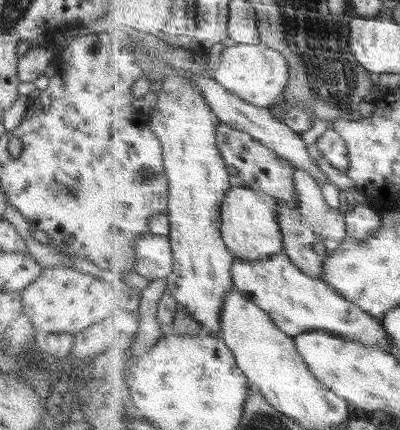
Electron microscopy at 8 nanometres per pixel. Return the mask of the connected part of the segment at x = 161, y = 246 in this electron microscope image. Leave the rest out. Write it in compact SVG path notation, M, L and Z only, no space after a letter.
M144 234L136 240L137 273L145 280L166 279L176 268L171 235Z

